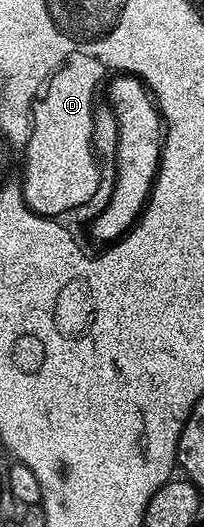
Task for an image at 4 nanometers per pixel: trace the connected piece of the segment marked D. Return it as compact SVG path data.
M74 47L72 54L63 59L64 66L49 79L40 102L32 109L32 134L28 137L28 146L22 149L26 203L38 215L53 219L63 218L63 213L72 213L91 201L96 211L114 207L116 185L120 185L120 113L116 113L116 101L112 101L112 85L116 85L116 81L136 81L136 85L144 89L144 95L150 95L148 105L152 105L152 113L156 113L161 130L170 127L164 114L164 101L160 101L156 85L152 85L144 73L110 69L100 59L100 53L90 53L90 50L79 47Z

